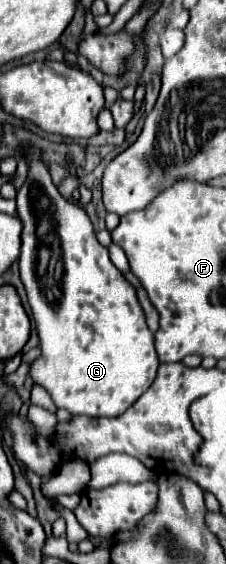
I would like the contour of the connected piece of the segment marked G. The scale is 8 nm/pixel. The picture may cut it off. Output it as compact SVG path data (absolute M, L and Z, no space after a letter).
M18 146L16 156L24 158L28 164L28 180L16 194L18 214L24 224L20 276L28 292L42 346L42 358L32 362L32 380L42 384L50 392L54 404L66 408L70 414L118 416L152 384L152 378L156 376L160 362L154 350L154 334L144 322L134 288L112 264L108 248L96 240L84 208L64 200L52 184L40 150L36 146Z

